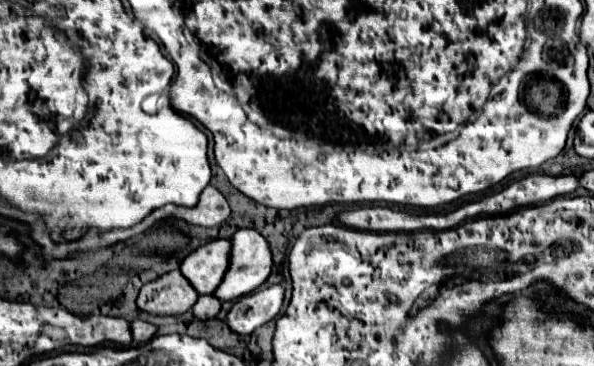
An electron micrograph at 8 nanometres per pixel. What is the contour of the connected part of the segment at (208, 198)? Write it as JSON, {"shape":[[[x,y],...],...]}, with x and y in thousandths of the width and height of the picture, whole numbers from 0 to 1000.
{"shape":[[[348,508],[345,530],[335,536],[332,563],[322,563],[322,568],[318,563],[291,563],[291,557],[271,563],[261,579],[254,579],[244,601],[237,601],[227,623],[234,634],[241,634],[274,596],[305,596],[318,612],[335,612],[335,617],[355,623],[355,617],[379,607],[386,585],[389,585],[389,568],[386,568],[382,541],[362,508]]]}

